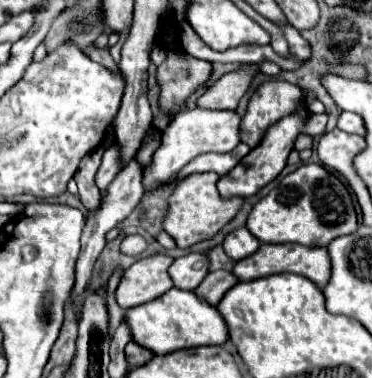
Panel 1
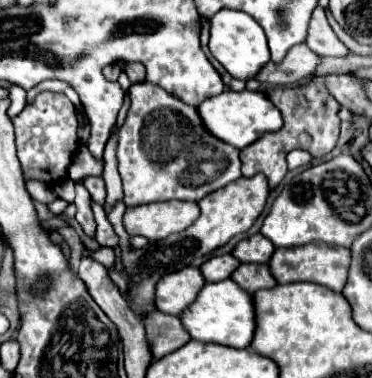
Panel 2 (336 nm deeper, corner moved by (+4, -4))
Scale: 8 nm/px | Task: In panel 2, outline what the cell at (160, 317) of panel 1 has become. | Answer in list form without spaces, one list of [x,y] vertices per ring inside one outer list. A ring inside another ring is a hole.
[[[234,280],[206,284],[198,294],[198,300],[190,304],[190,308],[186,308],[186,312],[182,312],[180,318],[190,336],[200,342],[216,342],[232,348],[248,348],[254,338],[254,326],[256,326],[254,298]]]

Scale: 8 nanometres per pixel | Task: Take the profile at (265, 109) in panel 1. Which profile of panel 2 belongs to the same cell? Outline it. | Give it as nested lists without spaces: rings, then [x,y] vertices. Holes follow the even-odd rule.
[[[314,82],[298,88],[270,88],[266,90],[266,94],[280,108],[284,116],[284,126],[282,130],[266,134],[242,150],[242,174],[246,178],[264,174],[268,178],[270,190],[274,190],[288,172],[286,154],[290,150],[300,148],[310,152],[314,158],[322,158],[336,146],[340,132],[340,118],[338,118],[340,104],[324,84],[314,84]]]

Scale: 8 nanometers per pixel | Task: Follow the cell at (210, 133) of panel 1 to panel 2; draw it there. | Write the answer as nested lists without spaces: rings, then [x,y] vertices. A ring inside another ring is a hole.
[[[224,90],[222,94],[202,102],[198,106],[198,112],[200,112],[206,128],[210,128],[210,132],[214,132],[214,136],[220,136],[220,140],[234,144],[240,150],[250,146],[252,142],[256,142],[266,132],[278,132],[284,124],[280,110],[266,98],[266,94],[250,92],[250,90],[242,90],[242,92]]]

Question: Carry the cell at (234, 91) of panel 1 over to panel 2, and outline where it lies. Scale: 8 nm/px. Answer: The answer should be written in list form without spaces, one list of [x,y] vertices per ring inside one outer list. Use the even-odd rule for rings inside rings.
[[[306,44],[294,46],[282,64],[266,64],[262,72],[256,76],[260,82],[270,82],[270,84],[294,84],[300,82],[302,78],[314,74],[316,66],[320,62],[320,56],[314,54]]]

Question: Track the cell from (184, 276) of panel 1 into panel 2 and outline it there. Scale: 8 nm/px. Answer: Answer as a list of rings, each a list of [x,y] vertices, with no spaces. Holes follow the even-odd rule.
[[[224,254],[224,256],[214,256],[208,262],[204,262],[200,266],[202,274],[206,276],[208,282],[220,282],[232,276],[232,272],[240,266],[240,260],[234,258],[232,254]]]

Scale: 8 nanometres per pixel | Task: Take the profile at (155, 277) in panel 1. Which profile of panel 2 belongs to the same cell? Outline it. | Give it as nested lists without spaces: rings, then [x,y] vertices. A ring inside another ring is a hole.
[[[186,266],[182,272],[172,272],[158,282],[156,308],[166,314],[180,316],[206,284],[200,268]]]

